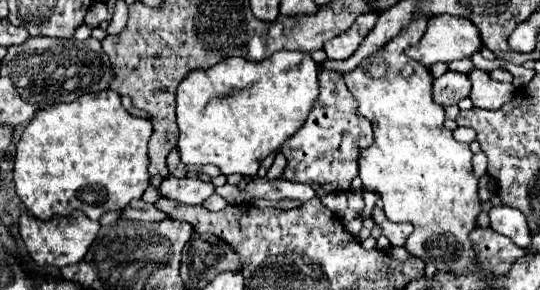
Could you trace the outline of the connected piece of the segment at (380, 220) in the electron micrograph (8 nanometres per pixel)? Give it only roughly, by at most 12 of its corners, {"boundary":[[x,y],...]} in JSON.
{"boundary":[[372,216],[392,246],[404,246],[412,226]]}

